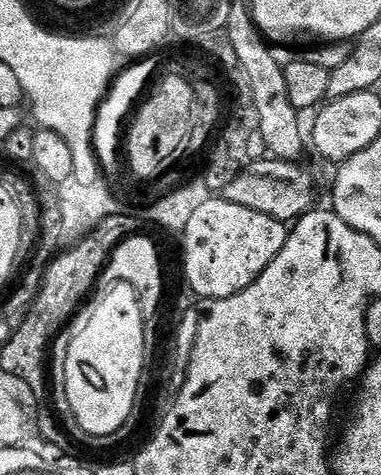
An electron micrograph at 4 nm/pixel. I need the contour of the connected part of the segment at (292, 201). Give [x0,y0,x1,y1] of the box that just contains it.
[222,160,316,223]

